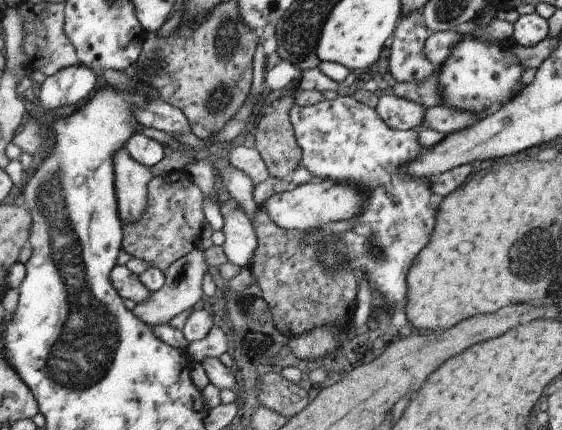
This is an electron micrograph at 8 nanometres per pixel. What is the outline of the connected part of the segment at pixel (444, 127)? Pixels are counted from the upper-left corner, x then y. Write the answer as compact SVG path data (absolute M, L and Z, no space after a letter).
M434 106L426 108L421 115L421 125L428 130L434 130L444 135L454 133L463 127L468 127L482 116L469 114L456 110L455 108L447 108L446 106Z

